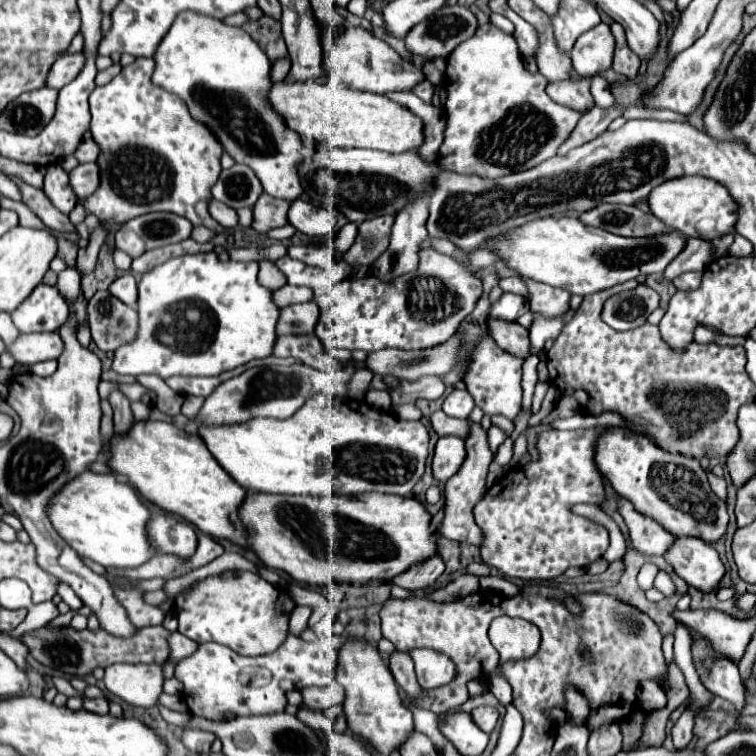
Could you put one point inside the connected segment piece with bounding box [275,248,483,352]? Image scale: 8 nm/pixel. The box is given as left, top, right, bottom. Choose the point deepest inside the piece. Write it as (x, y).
(422, 308)

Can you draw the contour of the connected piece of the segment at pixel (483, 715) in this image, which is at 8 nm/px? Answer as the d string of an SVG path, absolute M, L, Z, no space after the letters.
M493 706L475 708L471 714L473 714L475 724L477 724L483 732L487 732L487 734L491 734L491 732L493 732L493 728L497 726L497 720L499 720L499 710L497 710L497 708L493 708Z

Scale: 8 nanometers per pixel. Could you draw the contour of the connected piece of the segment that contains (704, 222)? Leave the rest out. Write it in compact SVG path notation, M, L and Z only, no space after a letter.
M671 178L651 190L647 204L653 216L657 216L661 222L671 226L671 230L677 230L683 236L715 240L727 232L733 232L733 226L737 222L737 204L731 200L731 194L727 194L727 190L719 186L719 182L711 182L709 178Z

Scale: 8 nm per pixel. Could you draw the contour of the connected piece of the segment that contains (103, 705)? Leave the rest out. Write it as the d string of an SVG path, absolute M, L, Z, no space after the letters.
M87 698L83 708L89 710L89 712L95 712L95 714L107 714L109 712L109 702L105 698L97 698L97 700L89 700Z

